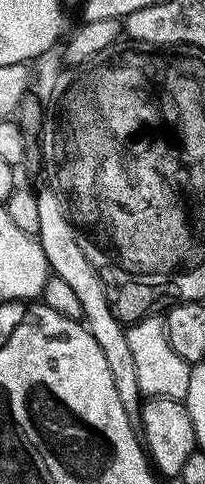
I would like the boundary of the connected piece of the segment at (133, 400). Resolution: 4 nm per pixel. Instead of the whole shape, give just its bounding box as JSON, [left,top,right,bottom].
[37,187,144,423]

